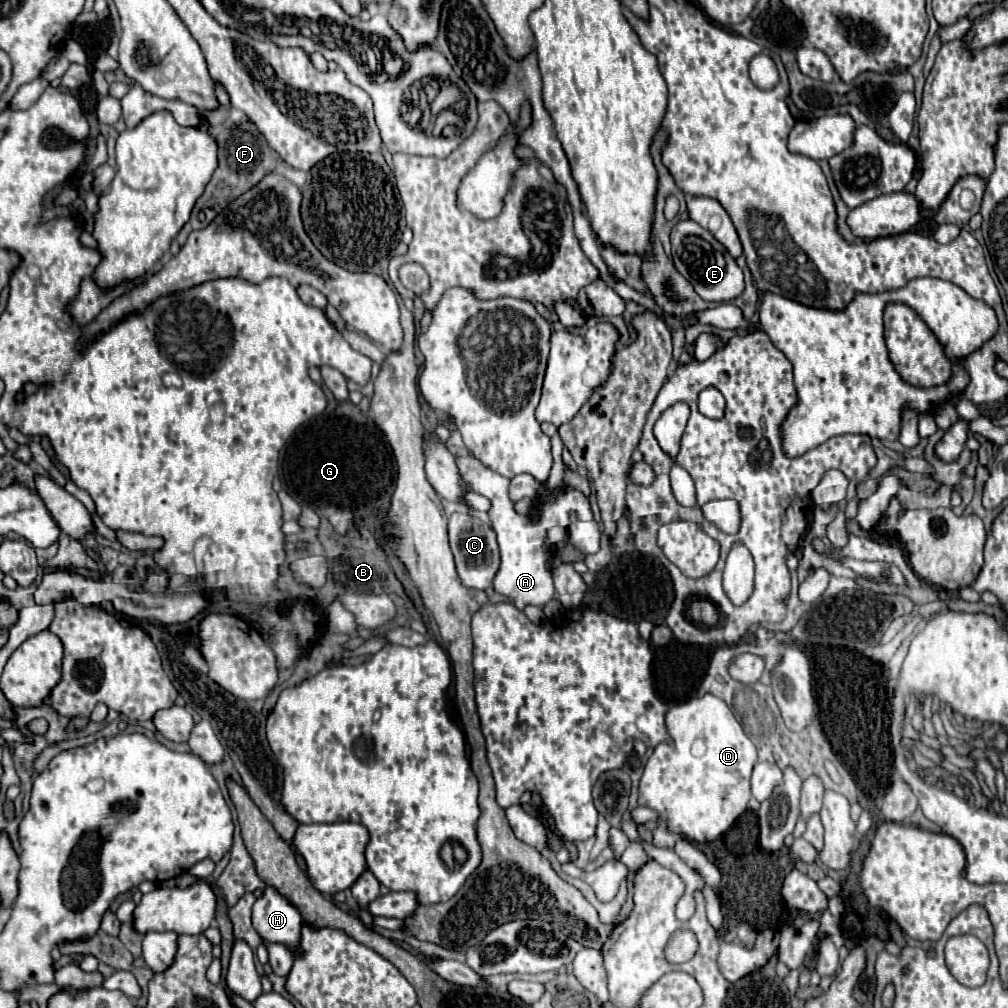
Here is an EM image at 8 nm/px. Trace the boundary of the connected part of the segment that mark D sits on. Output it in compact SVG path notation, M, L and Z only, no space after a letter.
M714 695L676 703L666 713L674 745L658 745L640 779L640 805L662 811L668 827L688 841L712 841L746 811L756 747L732 709Z

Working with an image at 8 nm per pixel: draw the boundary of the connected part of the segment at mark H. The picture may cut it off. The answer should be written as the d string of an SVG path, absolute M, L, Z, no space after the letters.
M266 885L262 897L256 899L252 907L252 925L262 939L294 947L294 943L298 943L302 917L284 895Z

